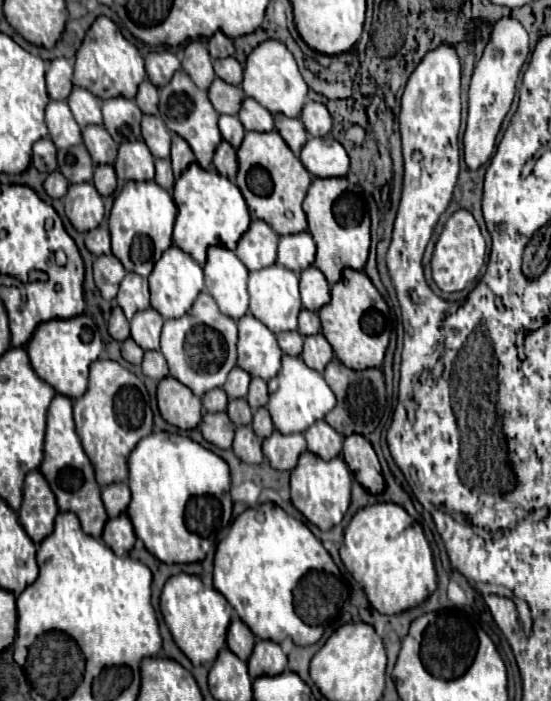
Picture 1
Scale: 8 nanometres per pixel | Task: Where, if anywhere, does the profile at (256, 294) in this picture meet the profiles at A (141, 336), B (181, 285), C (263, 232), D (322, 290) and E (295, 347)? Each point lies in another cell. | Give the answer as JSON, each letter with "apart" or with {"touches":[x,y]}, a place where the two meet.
{"A":"apart","B":"apart","C":{"touches":[261,267]},"D":{"touches":[299,291]},"E":{"touches":[287,331]}}

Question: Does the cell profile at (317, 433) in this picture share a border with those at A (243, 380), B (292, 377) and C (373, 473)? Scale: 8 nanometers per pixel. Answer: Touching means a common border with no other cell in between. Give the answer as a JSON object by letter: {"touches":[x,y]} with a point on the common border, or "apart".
{"A":"apart","B":{"touches":[312,424]},"C":{"touches":[342,446]}}

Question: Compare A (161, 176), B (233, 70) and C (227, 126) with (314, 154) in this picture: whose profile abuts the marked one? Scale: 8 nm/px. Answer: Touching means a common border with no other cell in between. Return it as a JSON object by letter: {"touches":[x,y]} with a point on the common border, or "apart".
{"A":"apart","B":"apart","C":"apart"}

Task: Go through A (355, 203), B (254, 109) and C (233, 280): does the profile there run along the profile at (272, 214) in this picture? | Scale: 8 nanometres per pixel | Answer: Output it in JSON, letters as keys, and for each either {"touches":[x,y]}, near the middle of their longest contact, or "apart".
{"A":{"touches":[302,204]},"B":{"touches":[260,132]},"C":"apart"}

